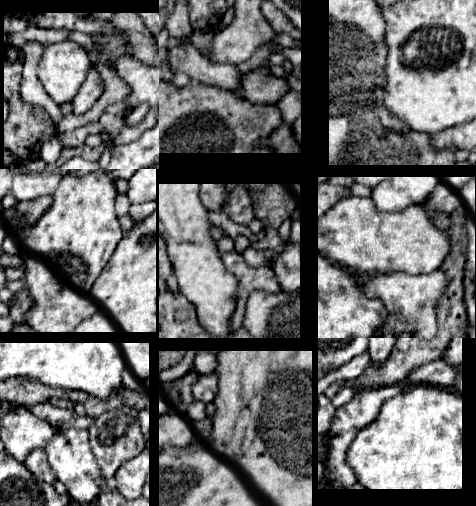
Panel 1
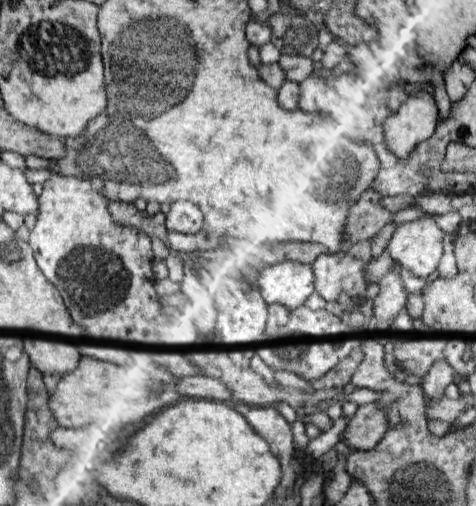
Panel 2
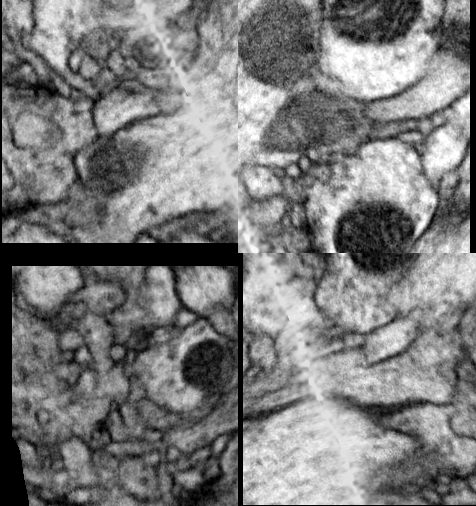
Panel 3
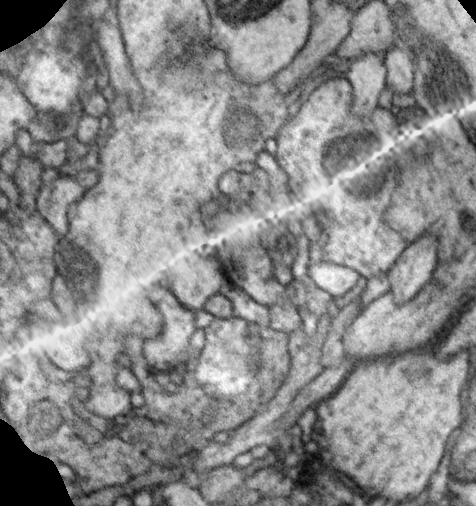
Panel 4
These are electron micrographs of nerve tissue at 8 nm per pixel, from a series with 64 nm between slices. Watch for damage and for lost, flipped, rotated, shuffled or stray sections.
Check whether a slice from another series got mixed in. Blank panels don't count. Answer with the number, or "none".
none

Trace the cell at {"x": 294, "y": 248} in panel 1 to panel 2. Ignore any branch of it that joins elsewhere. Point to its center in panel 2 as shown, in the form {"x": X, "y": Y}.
{"x": 339, "y": 98}

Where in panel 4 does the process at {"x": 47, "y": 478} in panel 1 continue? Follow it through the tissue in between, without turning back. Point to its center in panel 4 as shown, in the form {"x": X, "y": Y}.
{"x": 218, "y": 305}

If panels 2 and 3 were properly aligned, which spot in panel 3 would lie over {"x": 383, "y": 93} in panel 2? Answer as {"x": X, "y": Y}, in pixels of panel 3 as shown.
{"x": 57, "y": 97}

